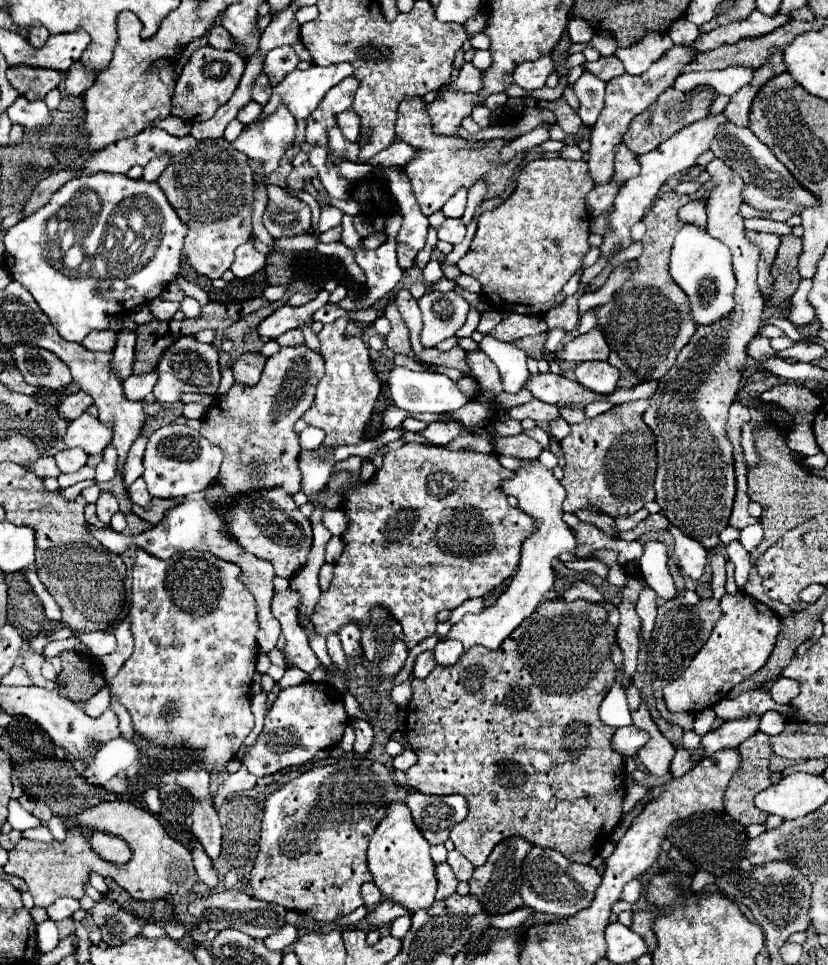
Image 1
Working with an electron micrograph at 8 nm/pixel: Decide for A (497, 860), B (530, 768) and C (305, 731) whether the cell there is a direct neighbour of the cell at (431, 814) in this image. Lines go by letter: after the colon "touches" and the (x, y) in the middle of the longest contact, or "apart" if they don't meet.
A: apart
B: touches (448, 794)
C: apart

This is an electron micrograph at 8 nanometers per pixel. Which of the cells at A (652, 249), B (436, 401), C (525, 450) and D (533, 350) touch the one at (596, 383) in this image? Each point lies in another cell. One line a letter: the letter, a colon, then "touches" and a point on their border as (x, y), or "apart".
A: touches (615, 368)
B: apart
C: apart
D: apart

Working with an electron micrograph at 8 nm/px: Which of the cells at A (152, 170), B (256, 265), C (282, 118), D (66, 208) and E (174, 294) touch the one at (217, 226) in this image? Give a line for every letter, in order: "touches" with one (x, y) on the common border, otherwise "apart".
A: touches (164, 166)
B: touches (234, 254)
C: touches (240, 150)
D: touches (71, 179)
E: apart

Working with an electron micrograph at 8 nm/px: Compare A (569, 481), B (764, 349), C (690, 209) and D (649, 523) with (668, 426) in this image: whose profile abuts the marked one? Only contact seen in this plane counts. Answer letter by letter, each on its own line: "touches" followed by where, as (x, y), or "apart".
A: touches (655, 447)
B: touches (749, 344)
C: touches (706, 213)
D: touches (665, 516)

